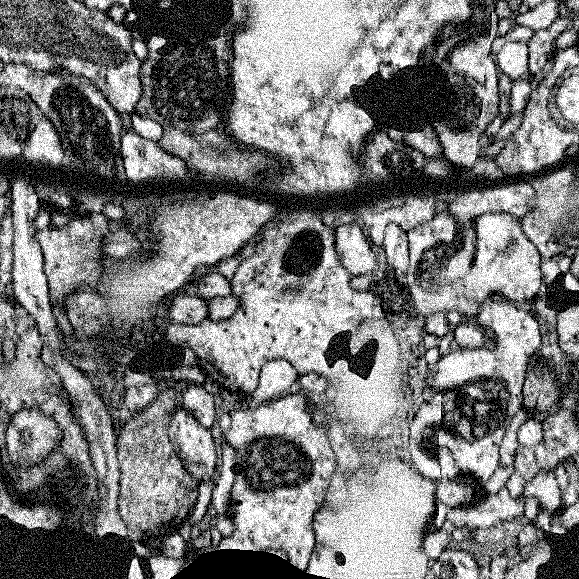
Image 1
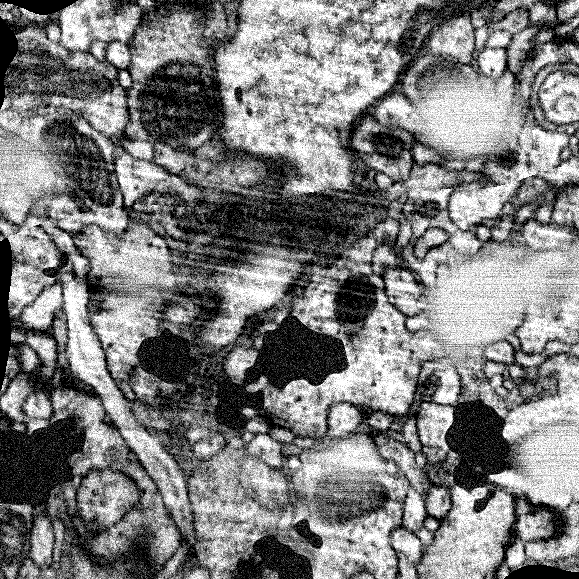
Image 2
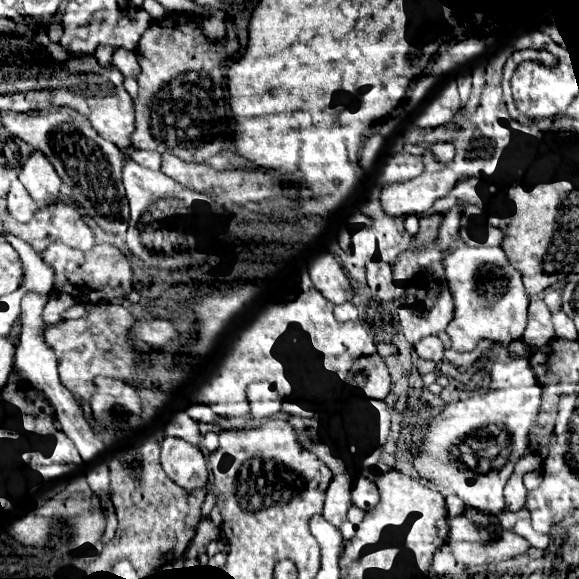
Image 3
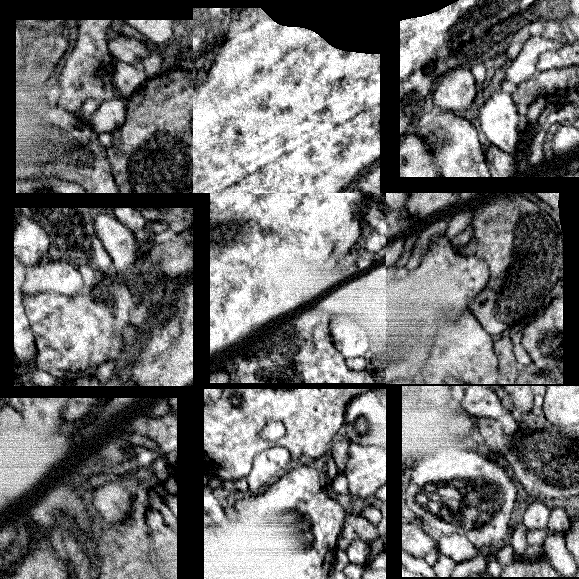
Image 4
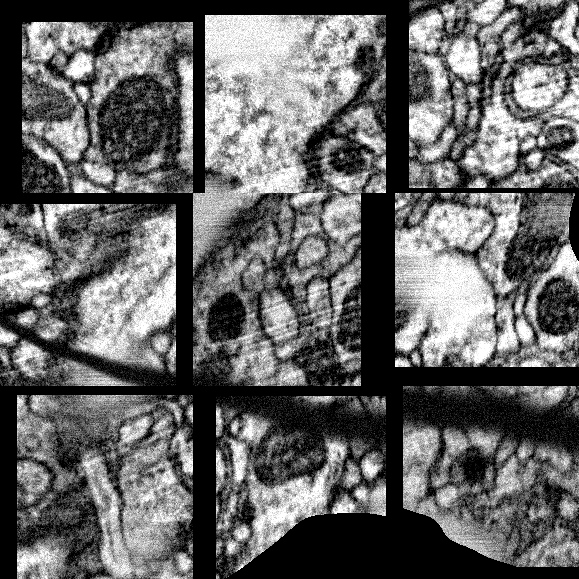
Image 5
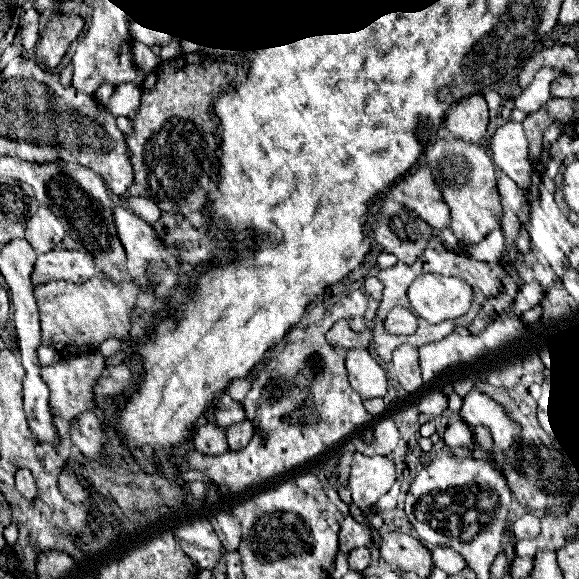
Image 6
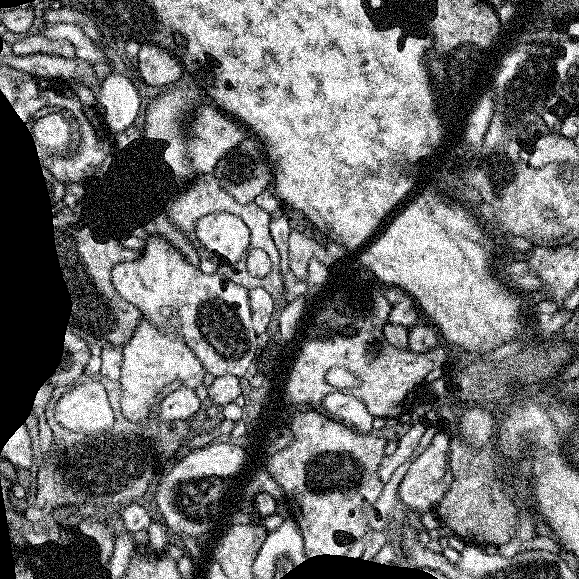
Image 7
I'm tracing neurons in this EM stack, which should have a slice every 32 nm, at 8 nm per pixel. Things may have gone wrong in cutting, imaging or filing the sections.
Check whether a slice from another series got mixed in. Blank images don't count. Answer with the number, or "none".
none

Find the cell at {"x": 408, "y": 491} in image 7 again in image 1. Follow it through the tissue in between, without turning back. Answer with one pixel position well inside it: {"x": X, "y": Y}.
{"x": 195, "y": 448}

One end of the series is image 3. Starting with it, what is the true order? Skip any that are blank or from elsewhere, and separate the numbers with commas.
3, 2, 1, 5, 6, 4, 7

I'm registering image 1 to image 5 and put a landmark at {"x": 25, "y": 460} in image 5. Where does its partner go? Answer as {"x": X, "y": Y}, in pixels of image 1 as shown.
{"x": 32, "y": 414}

